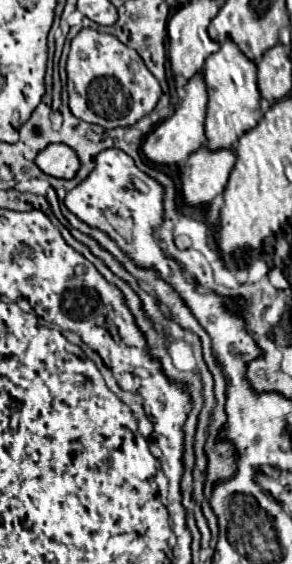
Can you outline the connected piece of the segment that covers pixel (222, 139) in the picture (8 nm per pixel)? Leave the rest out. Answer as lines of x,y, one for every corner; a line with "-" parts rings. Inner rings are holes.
227,38
221,42
221,48
205,60
203,76
209,92
205,118
209,148
233,148
233,144
239,140
239,134
243,134
243,130
251,130
251,126
255,126
255,122
259,122
263,116
261,94
257,88
257,66
239,50
231,38

